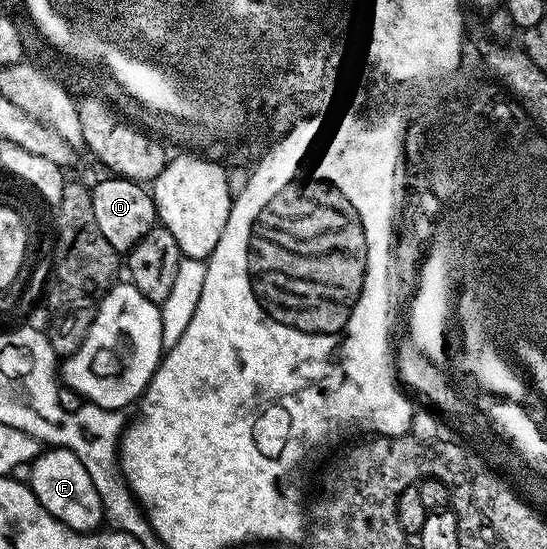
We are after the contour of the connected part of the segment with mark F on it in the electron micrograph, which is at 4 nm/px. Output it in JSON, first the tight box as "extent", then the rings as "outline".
{"extent":[29,446,105,533],"outline":[[[50,446],[42,450],[41,454],[31,464],[31,481],[29,488],[35,493],[39,505],[51,513],[51,517],[58,519],[64,527],[82,533],[93,533],[102,526],[105,510],[101,507],[99,493],[79,457],[71,453],[66,447]]]}

